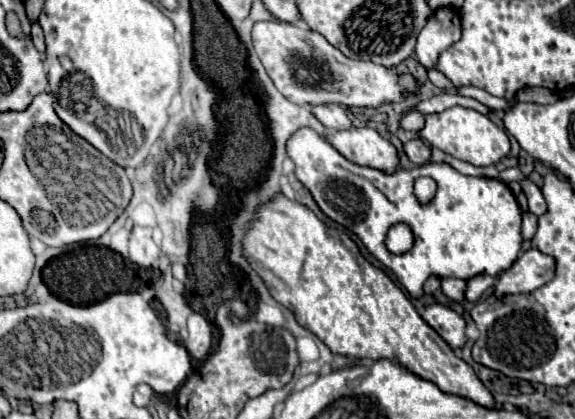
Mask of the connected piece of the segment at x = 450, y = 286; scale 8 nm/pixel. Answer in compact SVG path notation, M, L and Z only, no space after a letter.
M448 277L448 279L442 279L442 291L444 291L444 295L454 301L455 294L457 294L457 291L465 291L465 289L465 280L452 279L452 277Z

